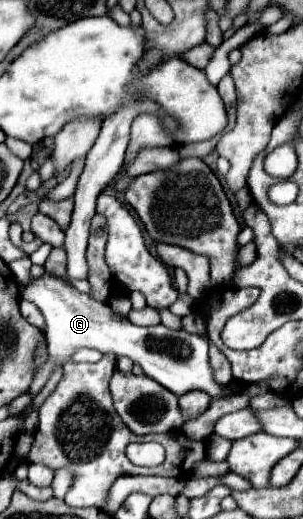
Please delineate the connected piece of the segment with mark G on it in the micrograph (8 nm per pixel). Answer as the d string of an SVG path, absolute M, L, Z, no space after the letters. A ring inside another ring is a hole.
M47 270L43 276L35 278L25 288L21 298L33 302L41 310L47 322L45 338L47 338L49 358L35 374L35 380L29 388L29 392L33 394L37 394L45 386L53 368L65 364L73 356L73 352L77 352L79 348L93 348L93 350L99 350L101 354L131 358L135 364L143 368L143 372L149 378L153 378L155 382L159 382L161 386L165 386L177 396L189 392L191 388L201 388L209 392L209 396L213 398L223 398L223 388L213 380L213 370L209 366L209 356L207 356L209 340L203 336L193 336L183 330L171 330L171 328L165 328L163 324L149 326L149 328L137 326L127 318L119 318L109 308L109 304L95 302L87 294L75 290L65 278L53 276Z

